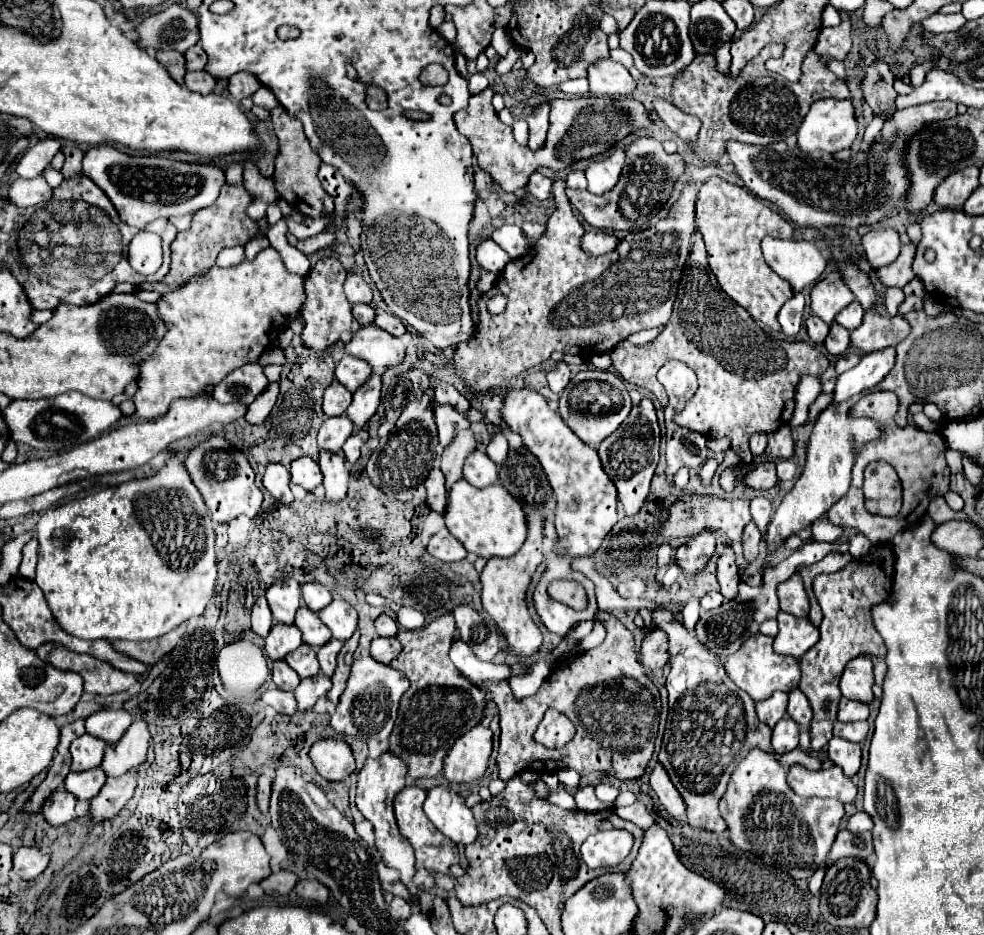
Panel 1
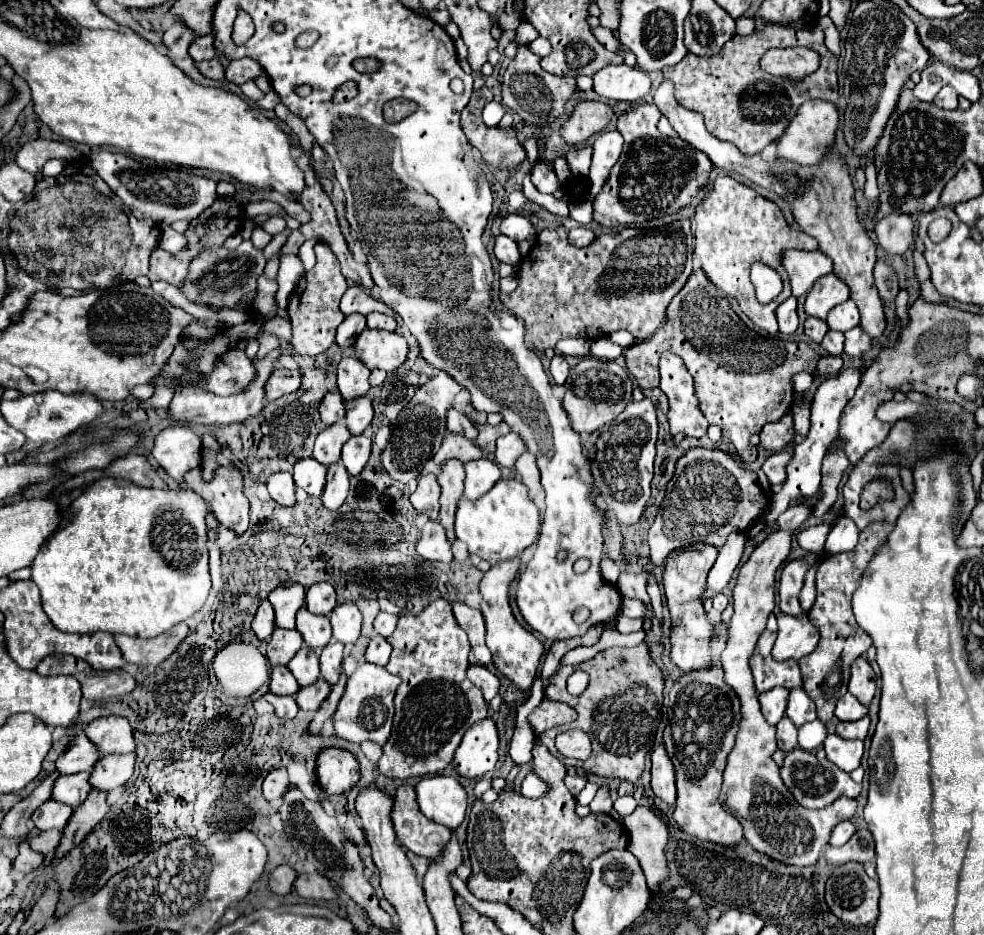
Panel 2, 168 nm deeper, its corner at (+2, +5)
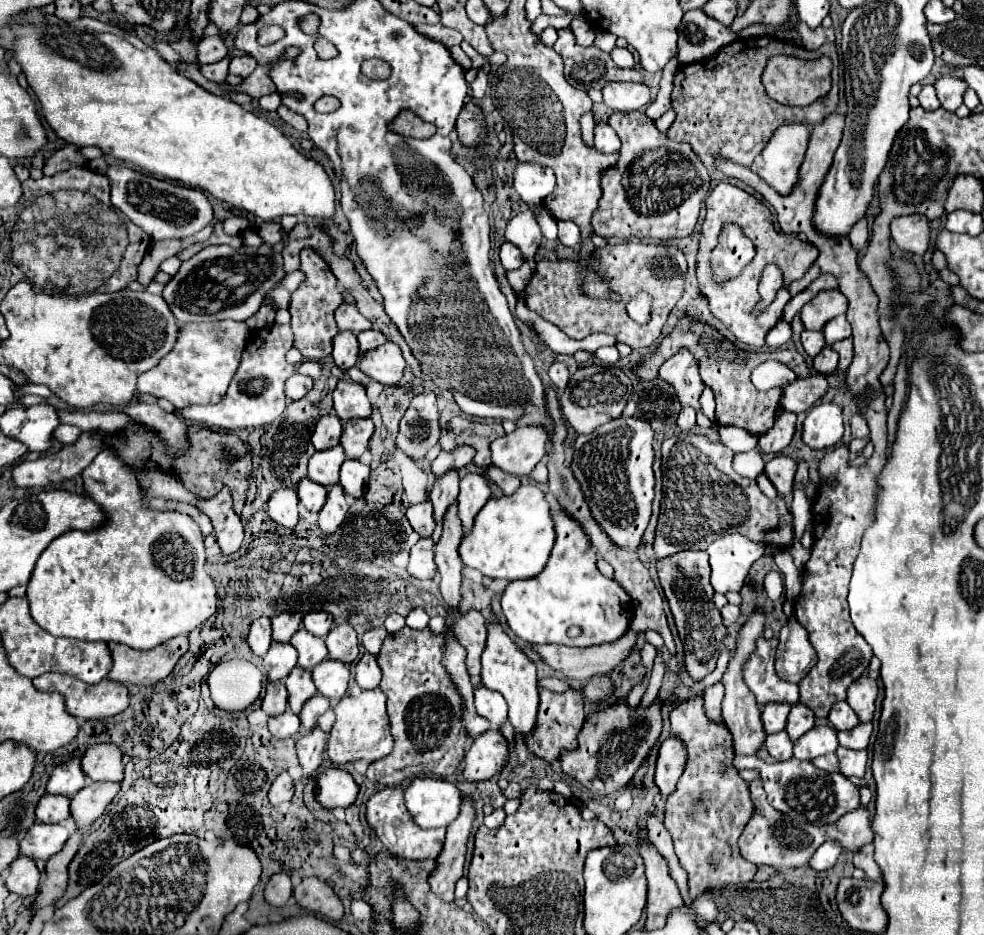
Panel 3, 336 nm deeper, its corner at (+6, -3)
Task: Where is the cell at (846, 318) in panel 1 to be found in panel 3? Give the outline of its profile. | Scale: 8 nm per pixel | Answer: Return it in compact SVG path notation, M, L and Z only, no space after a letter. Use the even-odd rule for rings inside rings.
M841 314L841 316L837 316L837 318L833 318L833 320L829 320L825 324L823 334L825 334L827 344L831 346L831 344L835 344L835 342L839 342L843 338L849 338L851 336L851 326L849 326L847 318Z

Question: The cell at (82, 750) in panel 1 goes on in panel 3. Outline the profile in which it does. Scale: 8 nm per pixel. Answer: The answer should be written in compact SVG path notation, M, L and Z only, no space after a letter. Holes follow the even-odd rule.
M71 758L53 770L53 774L47 782L47 792L73 796L75 792L79 792L85 786L85 780L87 778L81 768L81 758Z

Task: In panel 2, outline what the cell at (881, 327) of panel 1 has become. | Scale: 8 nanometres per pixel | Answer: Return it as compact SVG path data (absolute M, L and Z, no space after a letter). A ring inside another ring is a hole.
M857 326L849 332L845 332L845 354L859 356L871 348L871 338L865 336L865 332Z

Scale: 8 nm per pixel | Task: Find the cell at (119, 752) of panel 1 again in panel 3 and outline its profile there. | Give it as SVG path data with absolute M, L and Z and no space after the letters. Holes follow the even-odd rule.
M89 782L71 800L71 814L79 828L93 824L121 790L121 782Z

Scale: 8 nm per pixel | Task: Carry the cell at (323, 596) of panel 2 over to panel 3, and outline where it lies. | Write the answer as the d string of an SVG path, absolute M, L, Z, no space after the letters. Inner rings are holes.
M311 610L303 618L303 626L315 636L325 636L333 626L333 616L325 610Z

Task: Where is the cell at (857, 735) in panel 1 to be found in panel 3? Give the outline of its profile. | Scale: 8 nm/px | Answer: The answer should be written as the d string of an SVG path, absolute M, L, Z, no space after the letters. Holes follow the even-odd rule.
M861 722L857 724L853 730L847 730L847 732L839 732L837 738L839 738L839 744L843 748L851 748L851 750L865 750L867 744L869 744L869 736L871 736L871 722Z

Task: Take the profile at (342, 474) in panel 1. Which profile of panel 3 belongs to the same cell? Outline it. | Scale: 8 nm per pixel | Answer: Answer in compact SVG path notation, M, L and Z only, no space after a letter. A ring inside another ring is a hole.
M333 484L327 494L327 502L319 512L319 526L323 532L331 534L337 530L337 526L345 520L345 514L349 510L345 490L339 484Z

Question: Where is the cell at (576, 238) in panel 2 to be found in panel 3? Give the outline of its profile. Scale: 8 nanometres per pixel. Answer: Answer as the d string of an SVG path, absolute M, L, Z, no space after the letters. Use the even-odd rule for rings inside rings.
M557 220L559 224L559 240L563 246L577 246L581 242L581 234L579 234L579 228L569 222L569 220Z

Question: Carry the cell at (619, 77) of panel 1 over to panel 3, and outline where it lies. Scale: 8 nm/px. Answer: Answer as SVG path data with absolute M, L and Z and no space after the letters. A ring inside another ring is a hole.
M609 82L601 92L611 110L633 112L649 104L649 88L641 82Z

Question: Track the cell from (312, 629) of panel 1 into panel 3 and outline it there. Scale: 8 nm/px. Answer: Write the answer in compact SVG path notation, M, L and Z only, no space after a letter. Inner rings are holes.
M303 626L293 634L291 644L293 644L293 646L297 648L297 652L299 652L297 664L299 664L301 668L311 670L313 666L317 666L319 662L323 662L323 660L327 658L325 640L319 638L319 636L313 636L313 634L309 634L309 632L305 632Z

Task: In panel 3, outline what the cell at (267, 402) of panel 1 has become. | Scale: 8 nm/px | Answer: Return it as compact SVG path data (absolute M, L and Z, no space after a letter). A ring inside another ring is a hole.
M293 374L287 382L285 382L285 396L289 400L301 400L313 386L313 380L309 376L301 376L301 374Z

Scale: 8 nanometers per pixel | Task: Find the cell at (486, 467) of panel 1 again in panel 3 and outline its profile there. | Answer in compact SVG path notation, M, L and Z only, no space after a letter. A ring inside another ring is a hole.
M465 472L459 484L459 518L463 528L469 530L473 526L473 518L491 498L491 488L483 474L479 472Z

